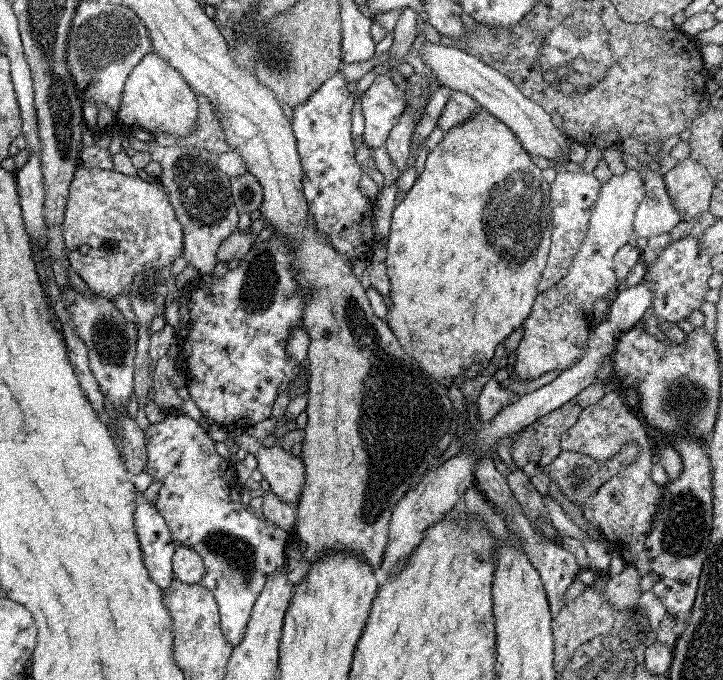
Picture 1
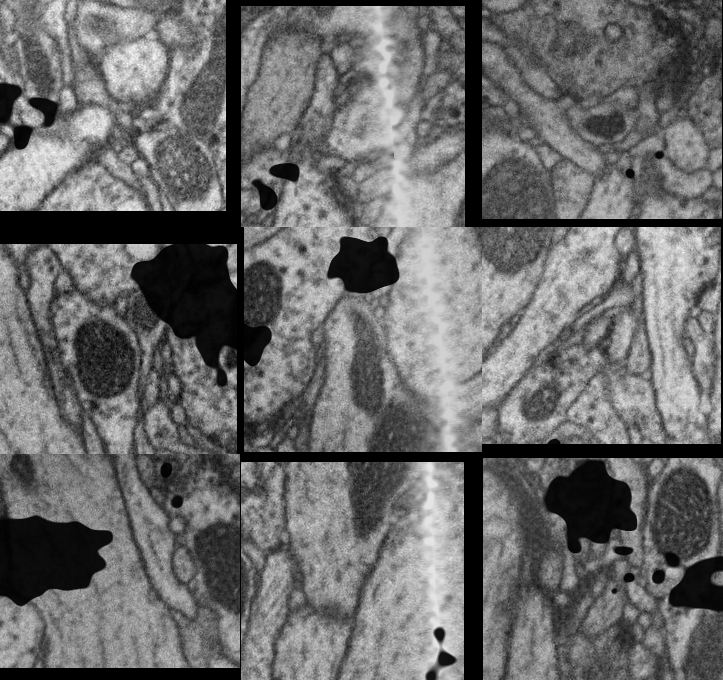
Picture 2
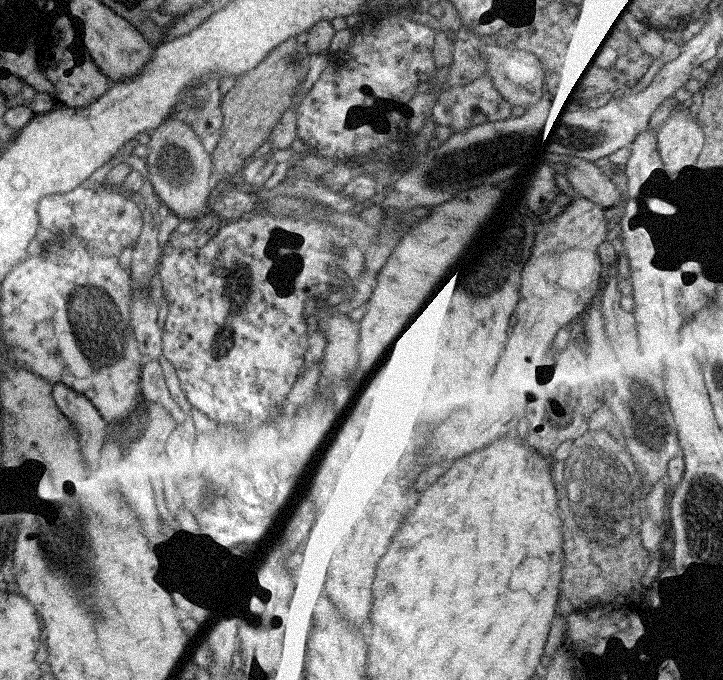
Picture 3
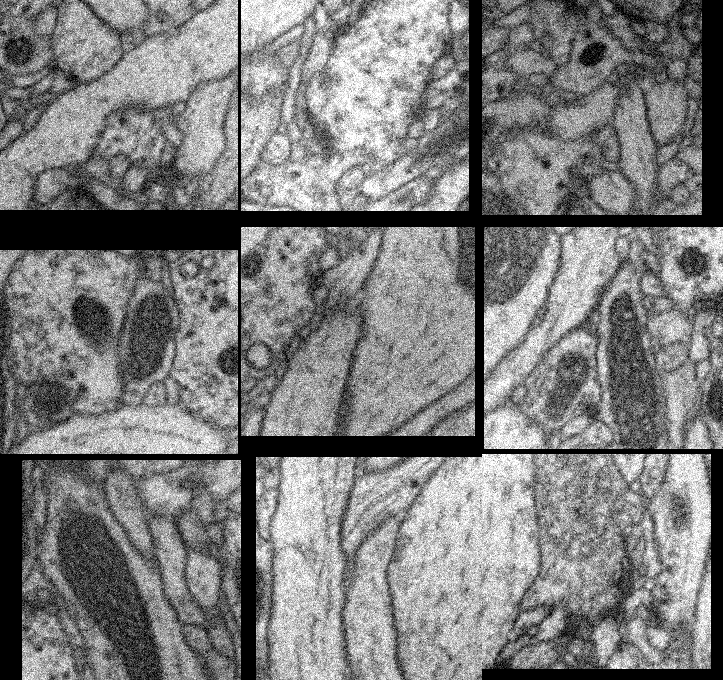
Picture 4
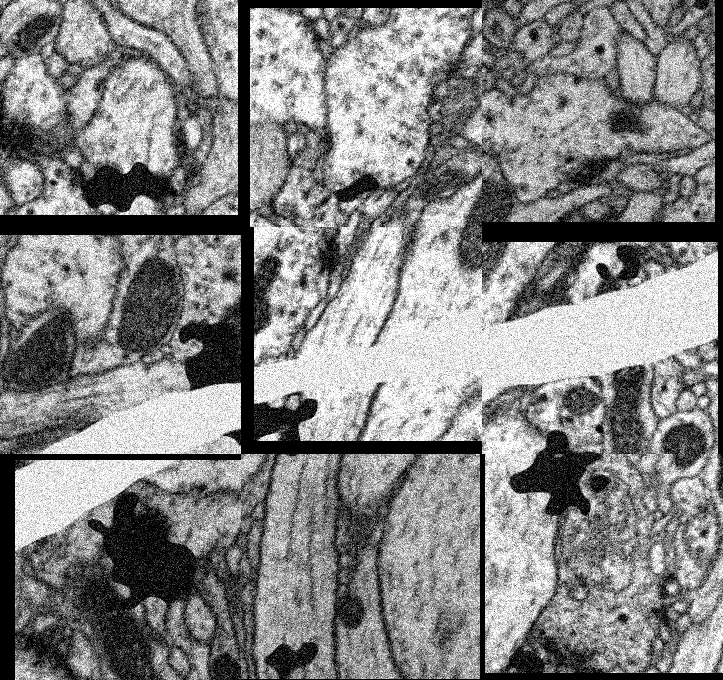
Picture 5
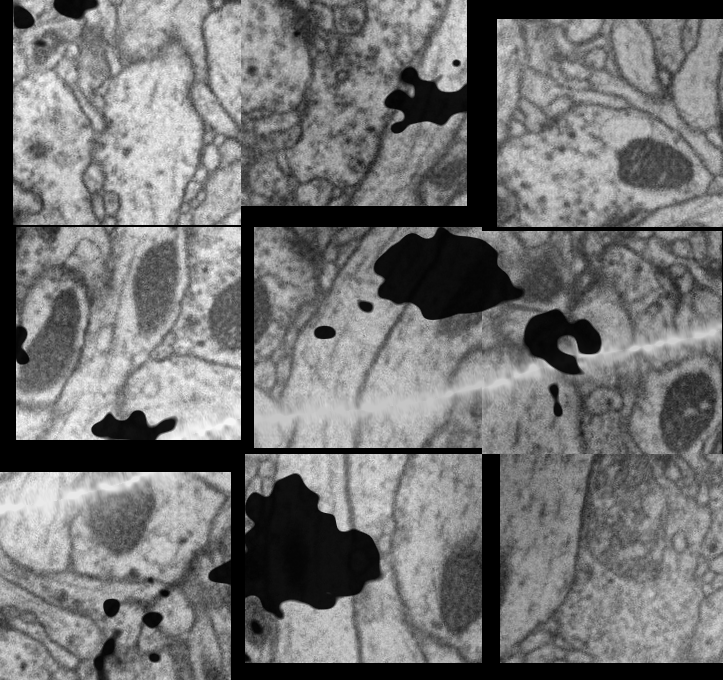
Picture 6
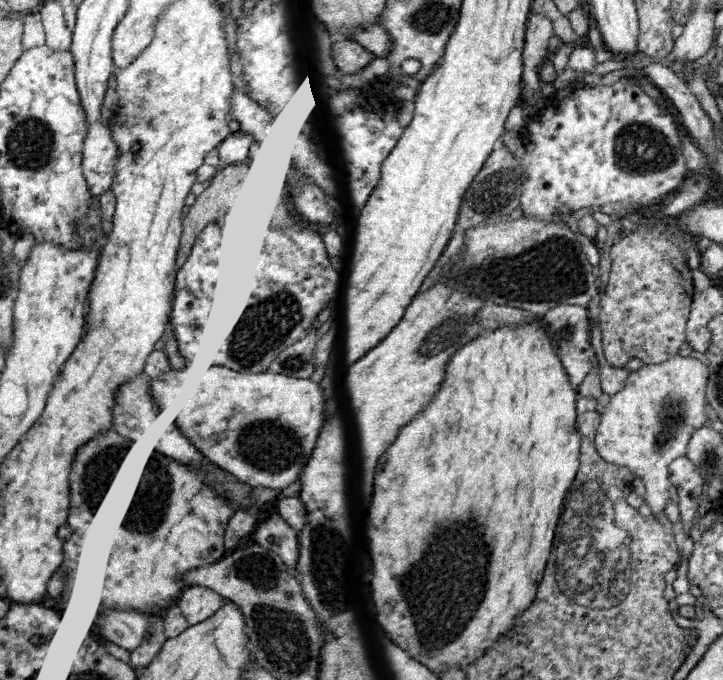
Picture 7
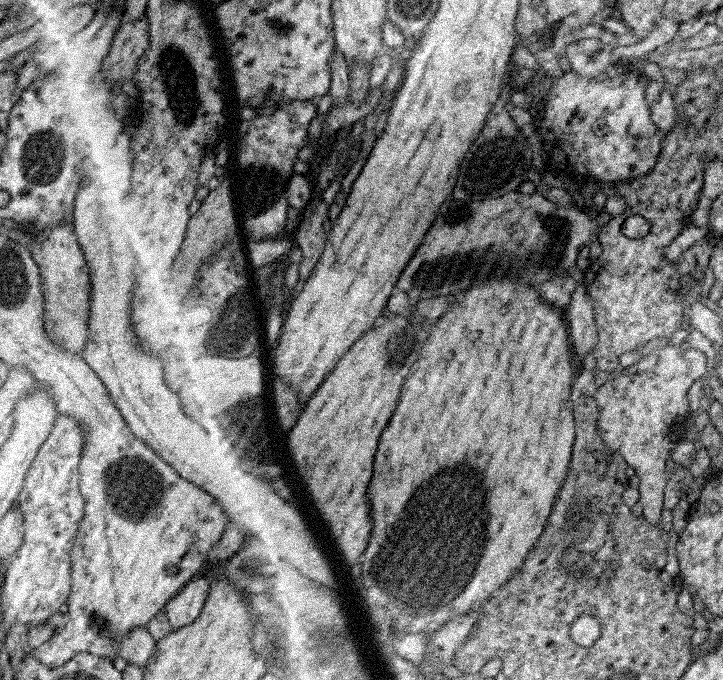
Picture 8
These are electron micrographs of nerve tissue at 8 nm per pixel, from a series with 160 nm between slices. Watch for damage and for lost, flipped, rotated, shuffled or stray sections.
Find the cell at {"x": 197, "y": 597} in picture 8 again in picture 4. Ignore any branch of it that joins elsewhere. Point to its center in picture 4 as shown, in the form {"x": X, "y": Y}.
{"x": 203, "y": 573}

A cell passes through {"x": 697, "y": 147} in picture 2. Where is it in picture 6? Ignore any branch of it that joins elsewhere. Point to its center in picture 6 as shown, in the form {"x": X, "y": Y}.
{"x": 693, "y": 91}

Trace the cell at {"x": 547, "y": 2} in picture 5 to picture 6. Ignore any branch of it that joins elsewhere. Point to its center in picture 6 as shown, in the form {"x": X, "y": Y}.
{"x": 587, "y": 23}

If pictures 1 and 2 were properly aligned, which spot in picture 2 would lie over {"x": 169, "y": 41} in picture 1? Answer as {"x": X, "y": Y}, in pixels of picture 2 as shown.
{"x": 155, "y": 35}

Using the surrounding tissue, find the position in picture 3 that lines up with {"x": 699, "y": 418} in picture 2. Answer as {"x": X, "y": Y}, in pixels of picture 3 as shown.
{"x": 711, "y": 432}

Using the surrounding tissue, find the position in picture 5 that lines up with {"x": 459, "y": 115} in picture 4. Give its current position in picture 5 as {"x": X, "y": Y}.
{"x": 474, "y": 115}

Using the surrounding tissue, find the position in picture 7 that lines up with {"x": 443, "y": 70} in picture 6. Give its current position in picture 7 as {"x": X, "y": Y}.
{"x": 461, "y": 99}

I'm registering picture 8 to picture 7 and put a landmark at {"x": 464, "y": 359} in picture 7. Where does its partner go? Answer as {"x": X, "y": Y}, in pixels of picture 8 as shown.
{"x": 444, "y": 348}

